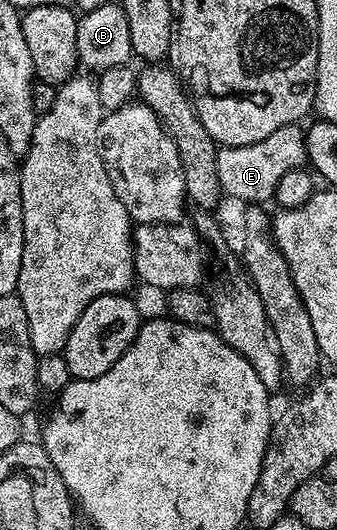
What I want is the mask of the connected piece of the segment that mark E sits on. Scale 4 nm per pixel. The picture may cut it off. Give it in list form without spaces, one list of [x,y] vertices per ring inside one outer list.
[[[300,124],[279,127],[279,131],[271,131],[271,135],[267,135],[267,139],[259,139],[259,143],[218,148],[215,159],[222,194],[244,203],[272,202],[279,179],[283,179],[287,171],[302,168],[306,161],[305,129]]]

